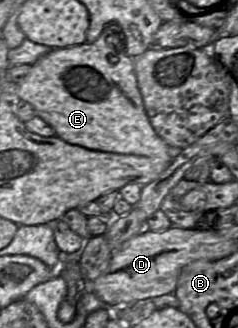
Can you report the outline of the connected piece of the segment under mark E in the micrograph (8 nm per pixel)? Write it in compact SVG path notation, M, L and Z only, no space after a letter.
M109 25L93 43L83 43L82 45L75 45L67 48L52 49L31 66L32 68L29 74L21 83L16 85L17 96L21 100L29 102L35 109L36 115L39 115L40 118L48 123L55 130L56 136L60 139L69 144L94 151L144 157L171 156L171 158L173 158L173 152L176 150L172 150L168 144L156 134L146 114L137 83L133 59L125 52L124 39L117 26Z

